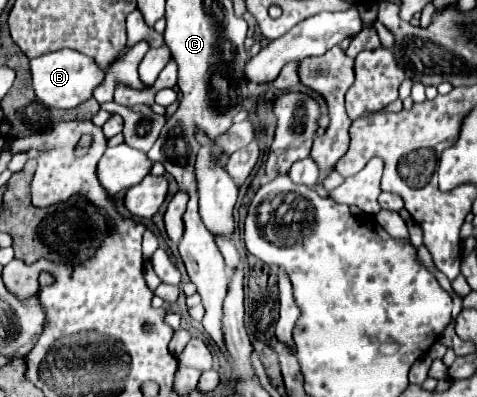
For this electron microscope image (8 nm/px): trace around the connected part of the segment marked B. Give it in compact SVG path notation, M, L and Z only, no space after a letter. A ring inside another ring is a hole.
M60 49L30 59L30 71L32 71L32 87L36 101L40 101L46 107L58 107L58 109L72 109L88 101L92 97L92 91L104 79L104 71L98 69L98 65L90 57L80 55L78 51L72 49Z

